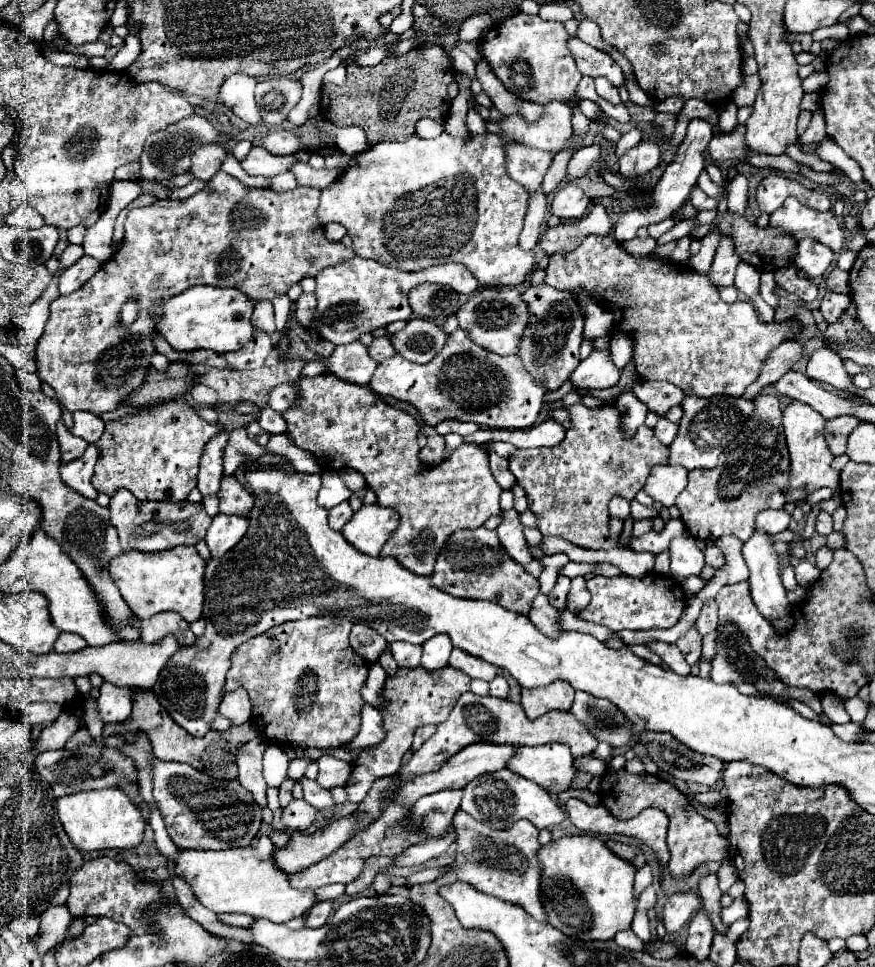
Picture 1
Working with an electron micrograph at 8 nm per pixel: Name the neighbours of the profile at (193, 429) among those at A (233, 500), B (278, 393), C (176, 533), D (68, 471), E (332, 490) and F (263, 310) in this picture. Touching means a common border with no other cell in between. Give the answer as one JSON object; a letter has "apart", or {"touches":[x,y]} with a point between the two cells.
{"A":"apart","B":"apart","C":{"touches":[146,499]},"D":{"touches":[93,468]},"E":"apart","F":"apart"}

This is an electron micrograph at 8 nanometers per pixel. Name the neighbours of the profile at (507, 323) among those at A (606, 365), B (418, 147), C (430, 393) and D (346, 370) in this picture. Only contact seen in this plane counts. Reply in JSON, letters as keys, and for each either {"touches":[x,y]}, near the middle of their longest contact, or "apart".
{"A":"apart","B":{"touches":[501,287]},"C":{"touches":[484,347]},"D":"apart"}

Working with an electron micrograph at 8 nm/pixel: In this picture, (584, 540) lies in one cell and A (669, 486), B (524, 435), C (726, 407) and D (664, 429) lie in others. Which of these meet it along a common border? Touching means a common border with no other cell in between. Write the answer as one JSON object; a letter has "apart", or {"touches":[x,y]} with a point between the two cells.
{"A":{"touches":[650,471]},"B":{"touches":[545,446]},"C":{"touches":[668,455]},"D":{"touches":[658,439]}}

